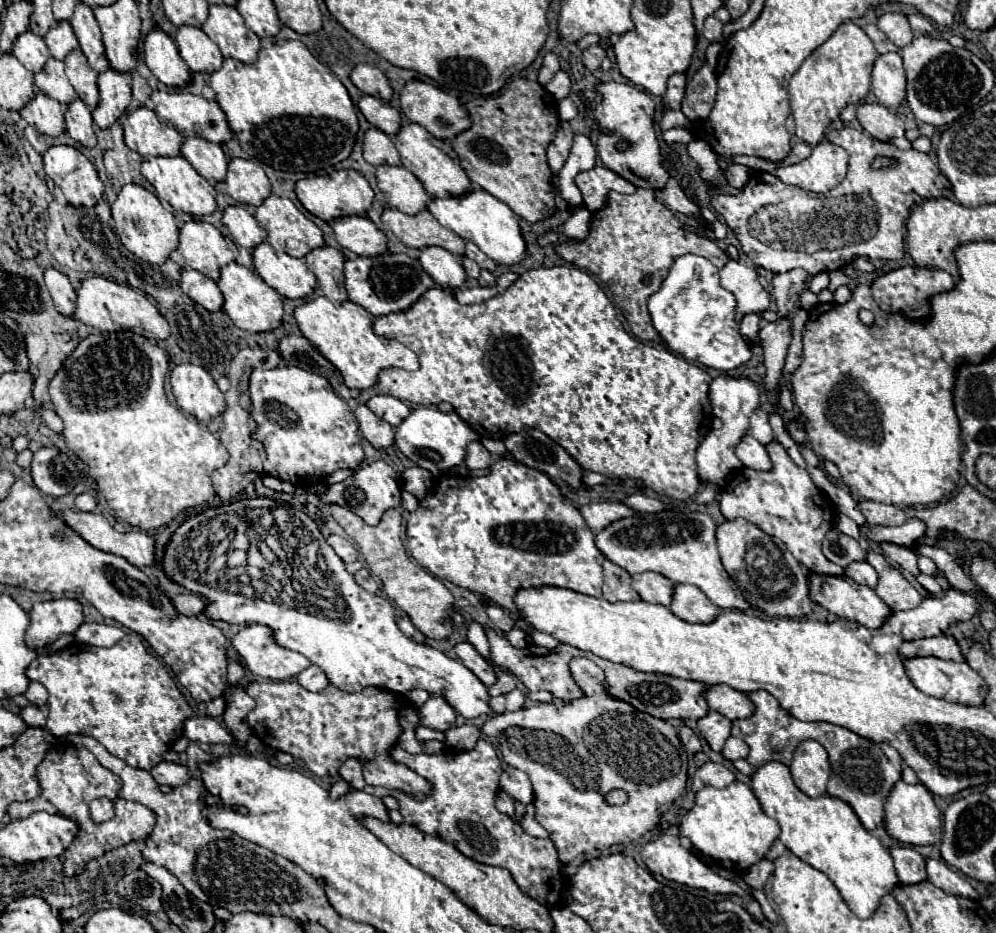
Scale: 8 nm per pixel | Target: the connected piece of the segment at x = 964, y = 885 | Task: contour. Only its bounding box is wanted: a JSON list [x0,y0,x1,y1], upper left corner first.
[926,859,978,901]

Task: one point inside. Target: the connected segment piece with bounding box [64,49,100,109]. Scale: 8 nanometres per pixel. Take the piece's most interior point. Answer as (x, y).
(82, 78)

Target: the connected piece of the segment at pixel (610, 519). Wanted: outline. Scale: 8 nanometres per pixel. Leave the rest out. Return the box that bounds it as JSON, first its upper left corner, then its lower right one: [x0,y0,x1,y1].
[578,503,636,535]

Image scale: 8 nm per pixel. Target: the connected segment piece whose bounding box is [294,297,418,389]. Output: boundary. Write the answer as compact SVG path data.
M316 297L314 301L296 307L294 317L298 321L302 335L342 373L344 383L350 389L372 387L378 381L378 373L382 369L390 367L400 367L406 371L418 369L416 353L398 341L376 335L372 331L372 315L352 301L336 305L326 297Z

